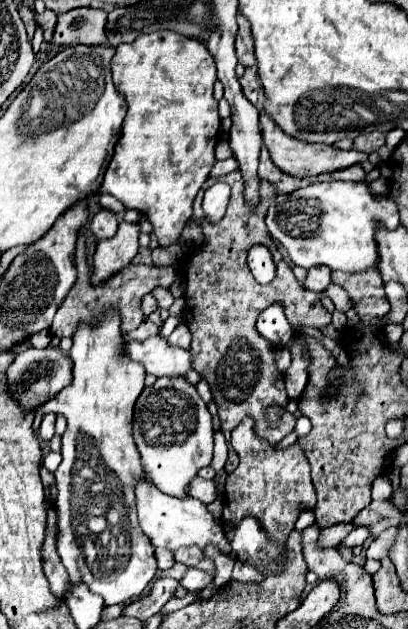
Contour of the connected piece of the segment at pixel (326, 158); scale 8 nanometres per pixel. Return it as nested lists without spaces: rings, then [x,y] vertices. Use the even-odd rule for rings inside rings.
[[[263,101],[257,103],[259,107],[259,127],[261,127],[261,135],[263,135],[263,145],[269,149],[271,153],[271,161],[275,163],[275,167],[279,167],[283,173],[287,175],[295,175],[295,177],[309,177],[309,175],[321,175],[321,173],[333,173],[337,169],[345,169],[351,167],[355,163],[363,163],[367,161],[365,153],[359,151],[339,151],[331,145],[321,145],[321,143],[305,143],[299,141],[295,137],[285,135],[275,123],[273,119],[263,111]]]

